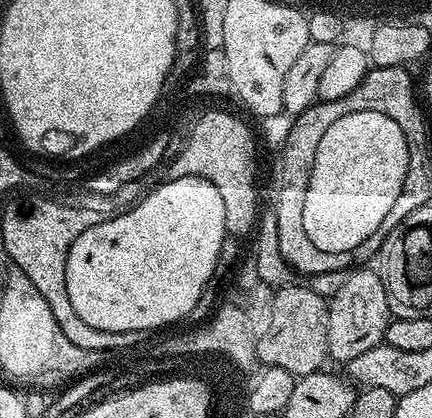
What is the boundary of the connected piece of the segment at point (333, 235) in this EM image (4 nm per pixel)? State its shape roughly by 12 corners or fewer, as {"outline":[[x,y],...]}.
{"outline":[[378,111],[322,137],[303,226],[348,252],[381,226],[406,177],[406,138]]}

